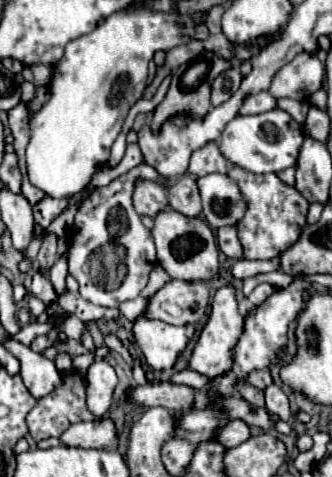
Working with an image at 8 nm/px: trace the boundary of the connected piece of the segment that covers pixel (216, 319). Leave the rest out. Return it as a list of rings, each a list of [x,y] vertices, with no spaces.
[[[222,286],[216,290],[214,300],[212,300],[212,314],[208,324],[204,326],[196,348],[192,352],[190,358],[190,370],[196,370],[208,378],[216,378],[222,376],[224,372],[228,372],[234,364],[232,356],[234,356],[234,344],[238,344],[238,338],[242,336],[242,328],[244,328],[244,318],[238,312],[238,302],[236,302],[236,290],[234,286]]]

